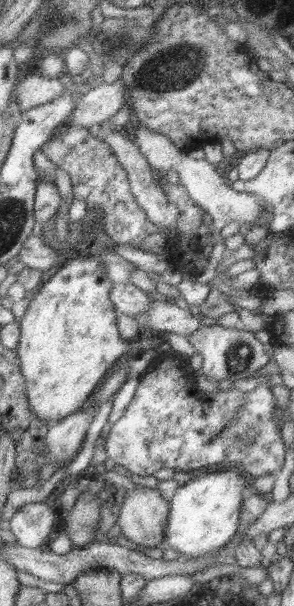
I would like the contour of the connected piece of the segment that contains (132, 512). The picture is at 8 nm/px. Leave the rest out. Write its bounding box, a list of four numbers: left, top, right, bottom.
[117,486,169,547]

